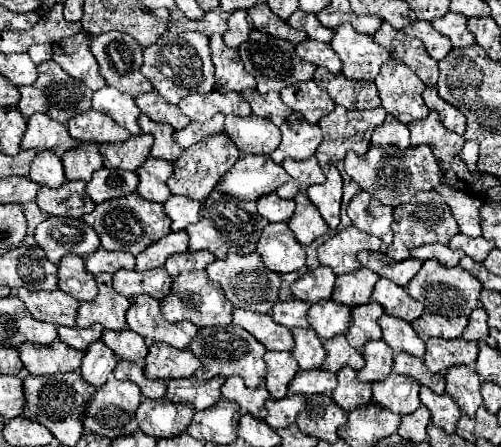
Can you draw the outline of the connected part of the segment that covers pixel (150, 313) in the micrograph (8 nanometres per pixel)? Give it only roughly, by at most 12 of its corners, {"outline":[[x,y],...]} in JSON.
{"outline":[[134,297],[130,329],[150,343],[186,349],[198,331],[190,321],[166,321],[160,301]]}

